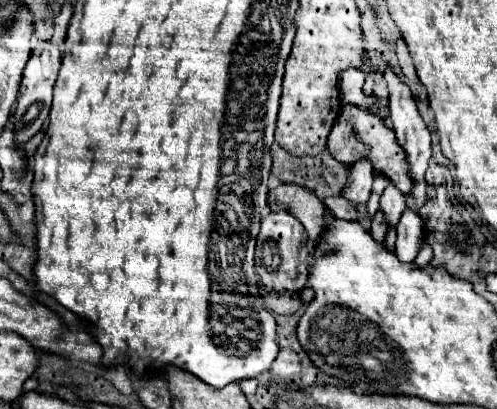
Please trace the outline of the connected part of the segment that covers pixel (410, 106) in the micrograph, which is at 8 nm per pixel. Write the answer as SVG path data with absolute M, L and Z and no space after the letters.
M391 70L385 72L385 82L389 86L389 110L391 110L391 122L393 122L393 132L397 136L397 144L401 144L401 148L405 150L405 156L409 160L409 172L413 172L413 180L417 180L417 184L413 184L413 192L409 192L409 202L407 208L413 212L419 212L419 208L425 204L425 170L429 166L431 160L431 134L425 126L425 122L421 120L417 106L415 106L415 98L409 90L407 84L403 84Z

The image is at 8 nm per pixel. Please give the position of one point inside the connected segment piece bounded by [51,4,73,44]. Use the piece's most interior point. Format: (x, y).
(61, 24)

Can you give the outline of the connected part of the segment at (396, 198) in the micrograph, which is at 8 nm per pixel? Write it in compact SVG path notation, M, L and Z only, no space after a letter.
M389 184L383 190L379 204L381 204L381 212L385 214L387 226L393 226L393 228L397 226L403 210L405 210L405 202L407 202L407 198L401 196L401 192L397 192L397 188L393 184Z

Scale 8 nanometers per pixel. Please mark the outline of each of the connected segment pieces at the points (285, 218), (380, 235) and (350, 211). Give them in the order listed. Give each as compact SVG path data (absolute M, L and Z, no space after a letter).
M271 212L261 222L255 250L255 270L267 292L301 292L309 278L309 238L303 224L289 212Z
M377 212L373 222L371 222L371 236L375 242L383 242L385 240L385 234L387 234L387 226L383 222L383 214Z
M337 196L335 200L327 200L327 208L339 220L357 220L357 210L343 196Z

